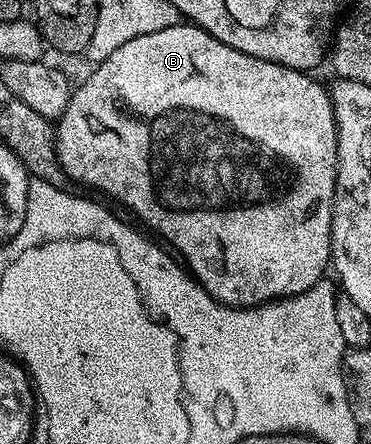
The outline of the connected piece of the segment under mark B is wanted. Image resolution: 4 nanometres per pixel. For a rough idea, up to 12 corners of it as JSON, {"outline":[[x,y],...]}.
{"outline":[[191,22],[55,125],[215,300],[329,271],[329,89]]}

